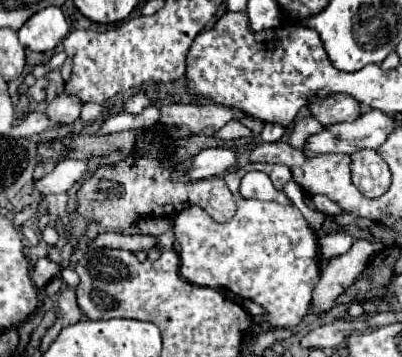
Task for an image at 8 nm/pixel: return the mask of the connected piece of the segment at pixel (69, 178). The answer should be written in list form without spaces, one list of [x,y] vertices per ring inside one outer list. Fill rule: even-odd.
[[[85,159],[59,161],[51,173],[47,173],[43,179],[35,181],[35,191],[41,195],[71,191],[75,185],[81,183],[85,173],[87,173],[87,161]]]

